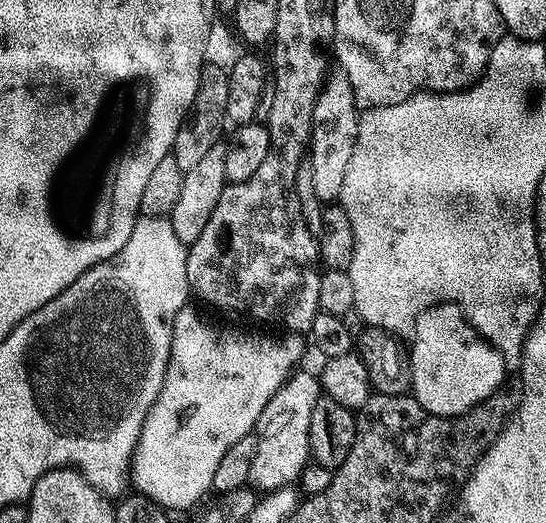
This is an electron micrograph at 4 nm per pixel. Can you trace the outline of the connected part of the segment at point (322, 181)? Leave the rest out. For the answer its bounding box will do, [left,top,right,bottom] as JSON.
[307,69,358,204]

